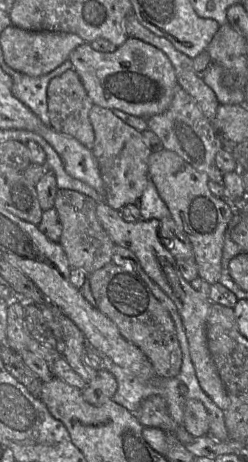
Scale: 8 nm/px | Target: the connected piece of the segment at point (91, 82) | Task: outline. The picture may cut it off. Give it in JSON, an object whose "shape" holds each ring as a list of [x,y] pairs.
{"shape":[[[135,38],[127,40],[114,52],[93,50],[89,43],[75,48],[68,57],[93,104],[126,114],[149,118],[165,112],[178,87],[174,68],[159,49]]]}

